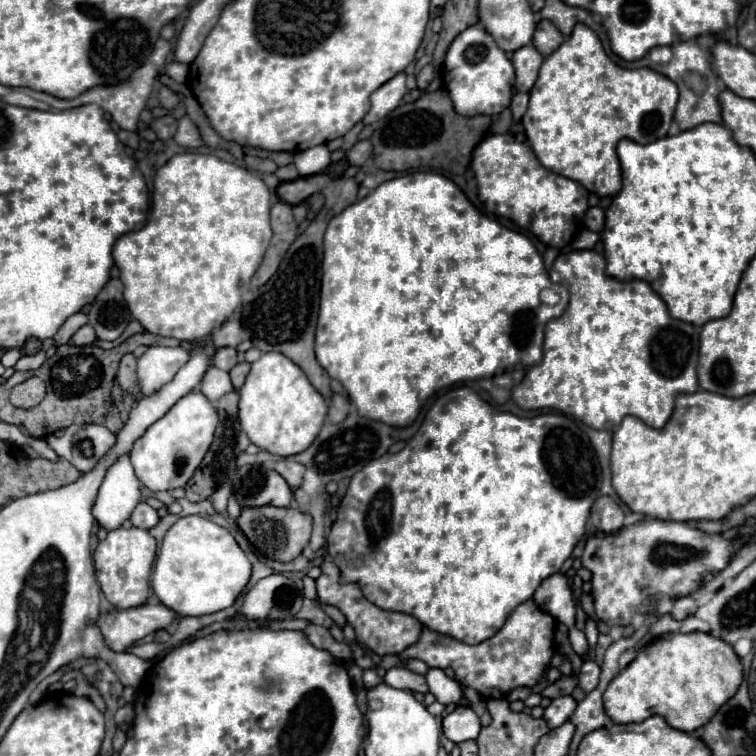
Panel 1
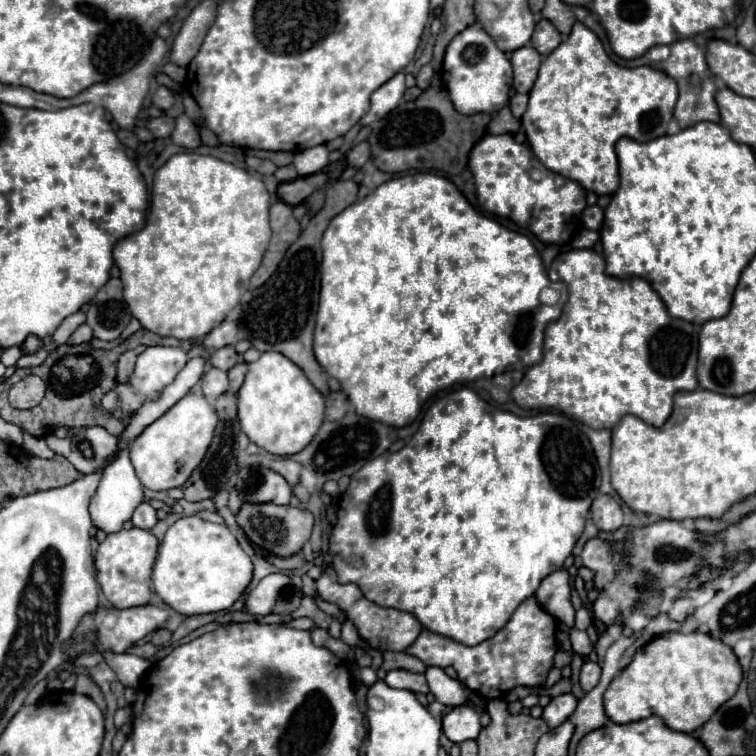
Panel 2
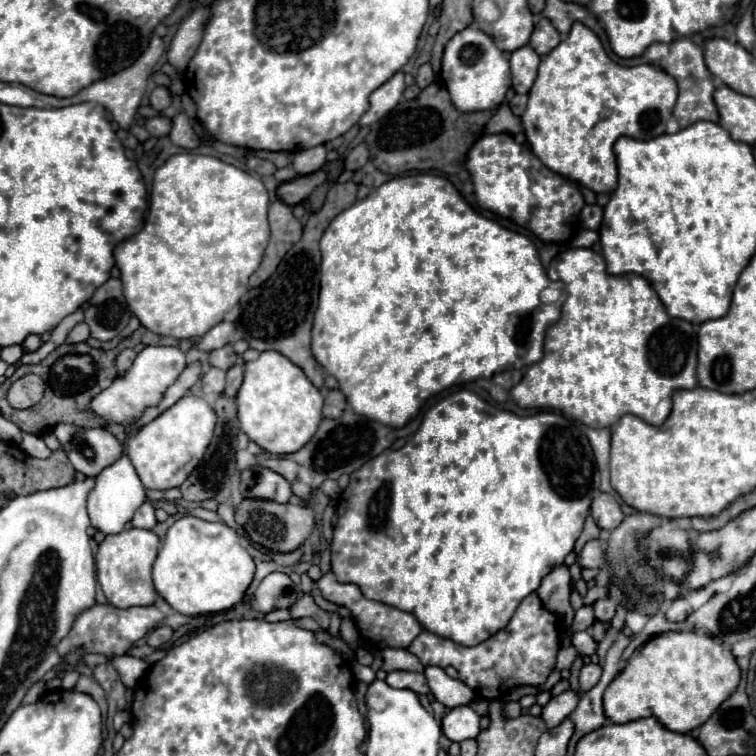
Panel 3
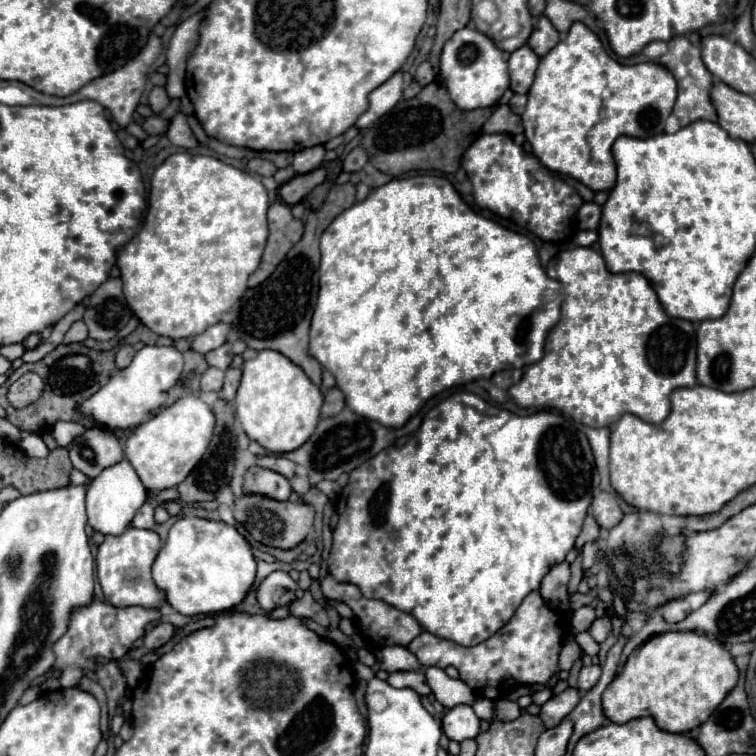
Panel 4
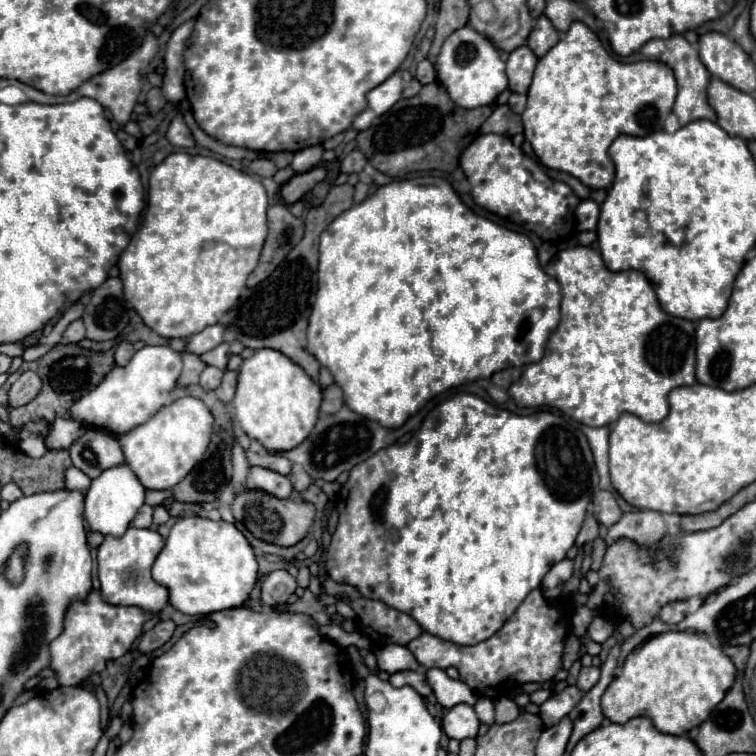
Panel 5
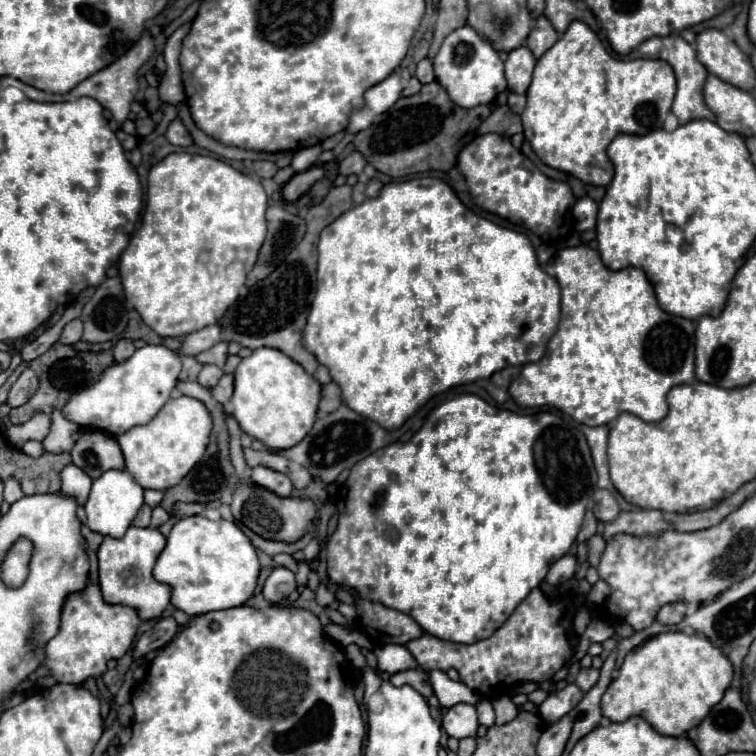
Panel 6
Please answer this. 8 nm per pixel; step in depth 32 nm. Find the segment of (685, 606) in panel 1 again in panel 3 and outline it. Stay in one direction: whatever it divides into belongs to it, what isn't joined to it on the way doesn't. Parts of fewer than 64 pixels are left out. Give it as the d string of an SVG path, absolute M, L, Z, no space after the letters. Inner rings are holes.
M676 598L672 600L670 608L664 612L664 616L670 620L670 622L682 622L686 620L686 616L692 612L692 606L684 600L684 598Z

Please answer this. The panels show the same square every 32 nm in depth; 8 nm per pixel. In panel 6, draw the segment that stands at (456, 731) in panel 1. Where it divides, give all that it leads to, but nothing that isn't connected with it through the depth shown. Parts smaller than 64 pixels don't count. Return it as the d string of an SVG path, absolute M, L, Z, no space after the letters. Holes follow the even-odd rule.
M456 704L448 708L448 712L442 718L442 728L452 738L468 738L476 736L478 730L478 712L476 704Z

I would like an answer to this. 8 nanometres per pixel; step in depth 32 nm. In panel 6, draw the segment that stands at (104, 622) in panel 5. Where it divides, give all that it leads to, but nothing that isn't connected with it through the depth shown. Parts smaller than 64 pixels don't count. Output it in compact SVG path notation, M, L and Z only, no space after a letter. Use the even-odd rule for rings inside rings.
M88 580L84 590L74 592L64 600L60 630L44 648L42 666L48 668L56 682L62 684L82 684L88 678L100 678L106 672L104 668L108 660L118 660L128 652L140 622L142 620L136 610L106 604L98 584Z

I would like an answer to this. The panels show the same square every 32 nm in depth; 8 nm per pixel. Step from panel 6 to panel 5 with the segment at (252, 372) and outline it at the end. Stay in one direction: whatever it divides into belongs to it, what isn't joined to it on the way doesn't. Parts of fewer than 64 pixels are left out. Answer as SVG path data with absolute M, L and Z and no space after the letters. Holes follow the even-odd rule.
M260 348L250 358L246 358L238 368L238 386L236 386L236 394L232 400L234 416L238 424L242 426L242 430L250 438L262 442L270 452L292 450L294 446L304 442L318 420L320 402L322 402L322 388L298 364L294 364L288 356L284 356L278 350Z

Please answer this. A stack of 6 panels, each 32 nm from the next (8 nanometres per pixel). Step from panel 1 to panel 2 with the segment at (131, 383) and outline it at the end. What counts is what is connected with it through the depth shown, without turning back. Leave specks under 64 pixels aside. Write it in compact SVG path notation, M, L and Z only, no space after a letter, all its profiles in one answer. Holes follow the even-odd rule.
M126 350L120 358L118 358L118 380L126 380L134 368L136 362L136 354L134 350Z

